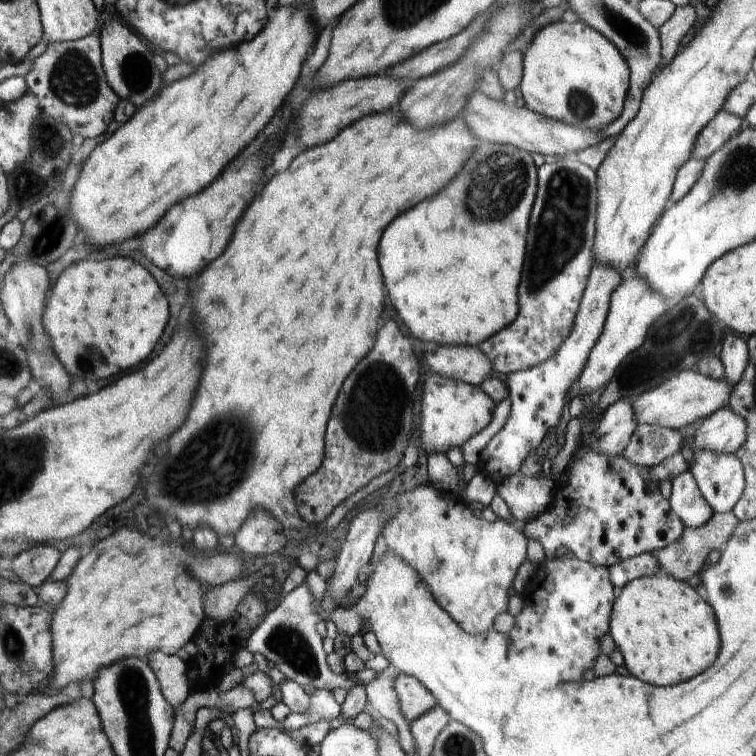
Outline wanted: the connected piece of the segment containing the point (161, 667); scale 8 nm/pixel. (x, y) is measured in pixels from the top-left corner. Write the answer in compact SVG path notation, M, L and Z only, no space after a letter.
M160 650L150 652L146 659L158 679L162 696L176 712L192 691L186 676L187 663L179 654L168 655Z

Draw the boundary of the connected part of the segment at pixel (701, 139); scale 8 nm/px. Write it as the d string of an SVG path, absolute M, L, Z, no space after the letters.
M721 109L700 131L696 139L691 158L706 160L718 150L730 137L734 136L742 125L742 118Z

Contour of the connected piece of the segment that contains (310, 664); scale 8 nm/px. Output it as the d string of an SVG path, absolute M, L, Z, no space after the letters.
M306 581L294 588L290 593L281 596L280 604L270 611L247 638L247 644L244 650L253 654L262 654L271 666L274 666L286 676L288 680L296 682L300 686L314 686L318 690L336 690L336 688L344 688L350 690L356 684L362 684L359 681L352 681L347 678L347 674L334 674L327 664L326 652L322 647L323 638L317 631L317 624L321 622L322 616L318 612L319 600L314 598Z

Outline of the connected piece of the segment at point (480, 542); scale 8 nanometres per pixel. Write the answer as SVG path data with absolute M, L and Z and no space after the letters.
M430 483L398 493L395 498L396 512L376 539L372 562L378 562L386 552L392 550L400 560L420 574L432 598L462 630L470 634L486 634L493 628L494 620L508 612L508 600L513 592L512 582L518 568L526 560L527 538L521 527L498 518L495 522L476 518L461 495L434 488Z

